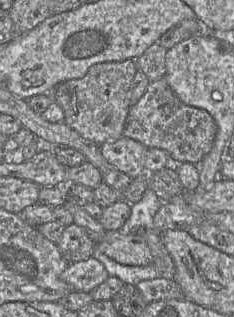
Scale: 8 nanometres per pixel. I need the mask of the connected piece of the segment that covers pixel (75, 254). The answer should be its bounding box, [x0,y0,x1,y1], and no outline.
[56,223,96,263]

